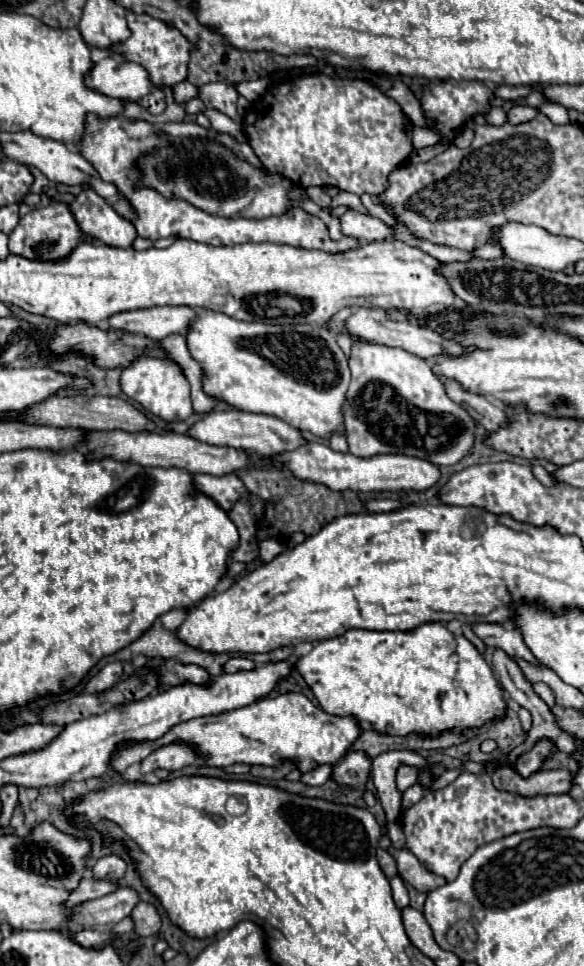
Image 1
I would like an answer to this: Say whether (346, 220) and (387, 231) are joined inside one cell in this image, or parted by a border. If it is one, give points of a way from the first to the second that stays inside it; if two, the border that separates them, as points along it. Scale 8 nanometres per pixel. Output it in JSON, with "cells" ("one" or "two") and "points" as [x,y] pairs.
{"cells":"one","points":[[363,231]]}

